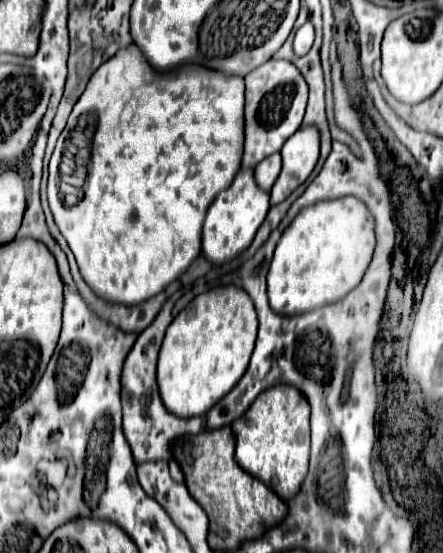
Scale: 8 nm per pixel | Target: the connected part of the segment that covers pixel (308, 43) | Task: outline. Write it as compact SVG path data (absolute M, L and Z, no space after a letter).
M306 22L304 26L300 26L296 30L296 36L294 36L294 52L298 56L304 56L312 48L312 42L314 42L314 26L312 26L312 22Z

